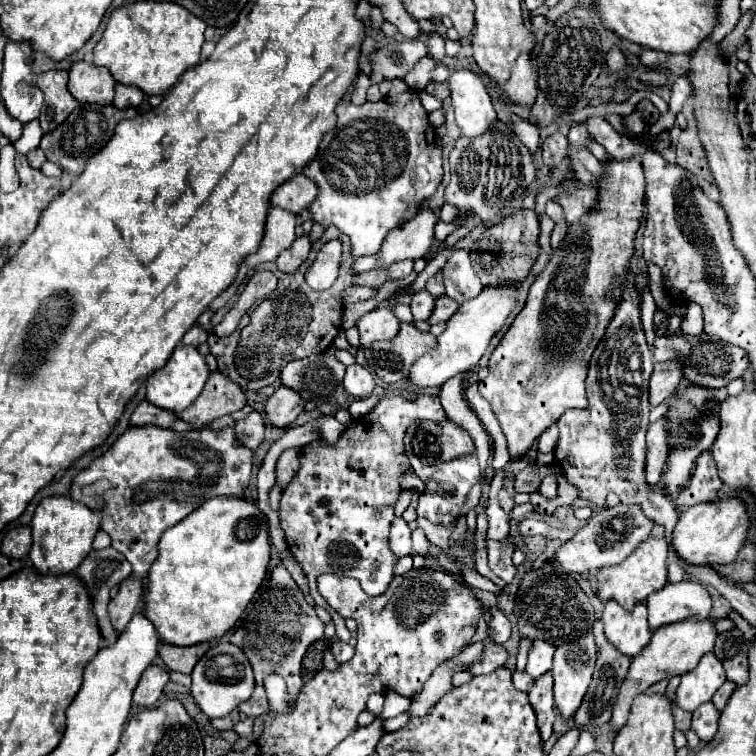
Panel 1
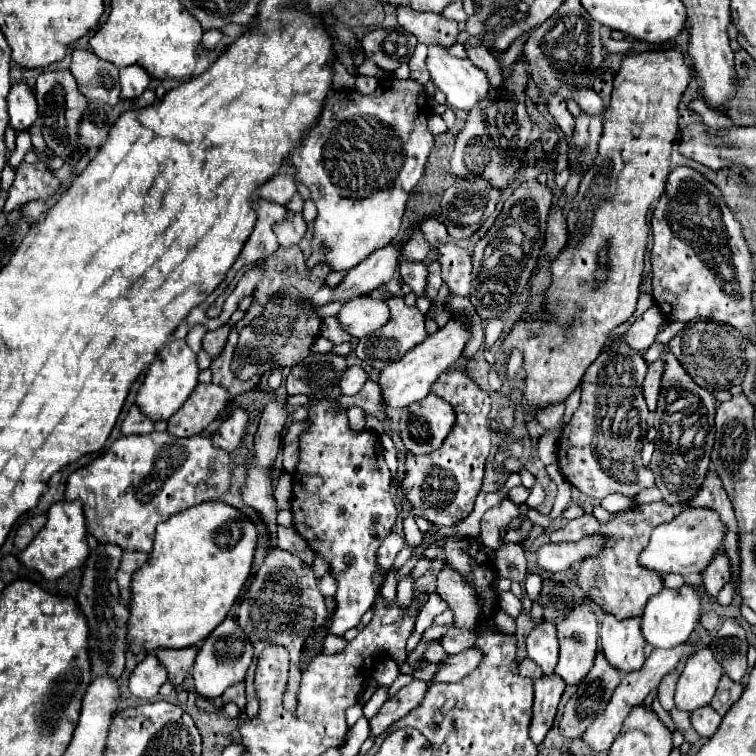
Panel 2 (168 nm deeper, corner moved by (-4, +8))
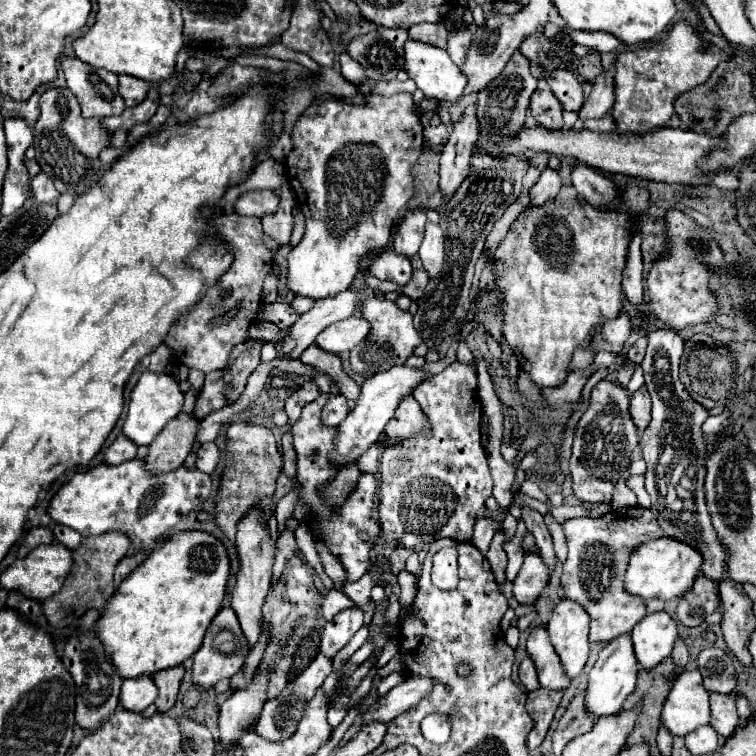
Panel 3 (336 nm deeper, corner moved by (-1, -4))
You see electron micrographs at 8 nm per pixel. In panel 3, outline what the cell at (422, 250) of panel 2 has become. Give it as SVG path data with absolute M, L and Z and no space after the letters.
M418 210L406 214L394 234L394 240L392 240L394 250L408 258L418 254L418 248L422 244L422 236L424 236L424 224L426 224L426 214L418 212Z

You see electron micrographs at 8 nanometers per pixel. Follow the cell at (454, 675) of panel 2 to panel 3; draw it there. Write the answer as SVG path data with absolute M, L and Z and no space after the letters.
M420 676L408 678L404 684L394 686L386 696L382 696L376 704L372 704L368 708L368 712L364 714L364 722L368 722L368 720L390 722L390 720L394 720L396 716L414 708L422 698L426 698L432 692L434 684L436 682L432 678L420 678Z

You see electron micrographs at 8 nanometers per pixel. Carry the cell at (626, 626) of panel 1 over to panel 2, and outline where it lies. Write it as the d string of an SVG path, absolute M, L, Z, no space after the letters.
M605 614L601 622L601 650L607 662L621 674L635 672L645 662L645 638L641 634L641 618L617 620Z

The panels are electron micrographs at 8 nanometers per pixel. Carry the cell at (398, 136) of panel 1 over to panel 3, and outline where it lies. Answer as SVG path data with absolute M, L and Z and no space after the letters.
M412 94L334 98L324 104L312 104L298 118L292 132L294 148L286 158L290 186L298 194L300 208L306 216L306 234L288 254L288 288L296 296L320 300L346 290L360 272L362 258L388 246L394 220L414 194L412 166L422 154L422 146L416 146L412 140L412 128L416 124L418 112Z

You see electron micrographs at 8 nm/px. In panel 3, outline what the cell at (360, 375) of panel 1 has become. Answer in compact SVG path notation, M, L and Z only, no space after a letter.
M336 394L336 396L330 396L328 404L324 406L322 420L324 420L324 424L328 424L328 426L336 426L336 424L340 424L340 422L348 416L348 412L350 412L348 400L346 400L342 394Z

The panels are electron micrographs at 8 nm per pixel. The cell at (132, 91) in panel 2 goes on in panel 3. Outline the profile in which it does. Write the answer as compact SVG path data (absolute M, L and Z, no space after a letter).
M118 76L118 82L120 82L118 86L120 96L124 98L124 104L128 108L140 104L150 88L150 84L144 84L144 80L132 80L132 76Z

